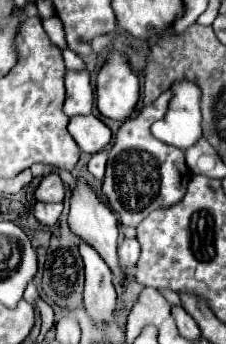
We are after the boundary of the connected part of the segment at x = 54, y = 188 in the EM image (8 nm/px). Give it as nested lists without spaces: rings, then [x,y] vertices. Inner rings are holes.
[[[51,173],[47,177],[43,177],[43,181],[39,183],[35,197],[43,203],[61,203],[65,197],[65,185],[61,181],[61,177],[57,173]]]

